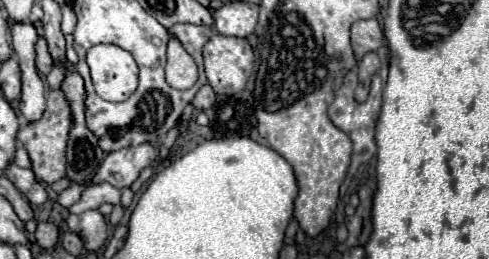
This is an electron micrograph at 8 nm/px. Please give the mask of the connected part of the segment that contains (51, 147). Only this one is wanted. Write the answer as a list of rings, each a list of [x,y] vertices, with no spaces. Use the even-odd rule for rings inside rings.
[[[57,89],[57,91],[47,93],[47,107],[45,107],[43,117],[39,121],[29,123],[27,127],[23,127],[17,133],[17,139],[29,151],[29,157],[31,157],[31,163],[33,163],[31,169],[37,175],[39,181],[53,183],[53,181],[59,181],[59,179],[65,177],[65,141],[67,141],[69,127],[71,127],[69,105],[67,105],[61,89]]]

